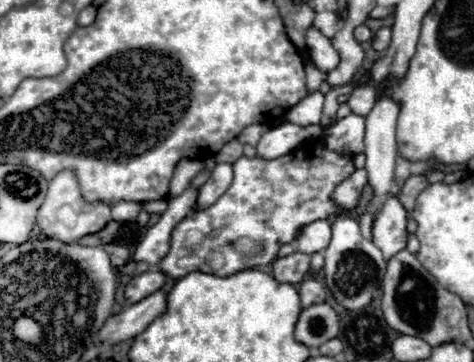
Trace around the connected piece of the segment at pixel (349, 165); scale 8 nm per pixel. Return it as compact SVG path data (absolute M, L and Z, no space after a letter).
M321 140L275 160L243 156L233 164L233 172L231 186L213 206L197 210L173 230L171 250L159 264L161 272L171 278L181 278L193 270L231 276L247 268L267 266L277 258L279 248L293 242L307 224L349 214L333 202L331 194L355 172L353 160L329 150Z

